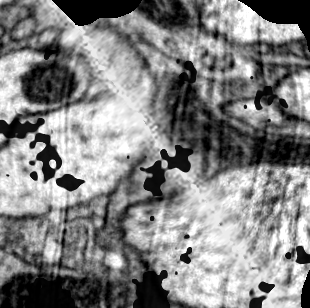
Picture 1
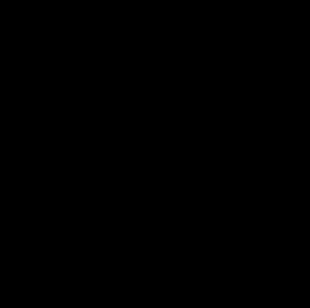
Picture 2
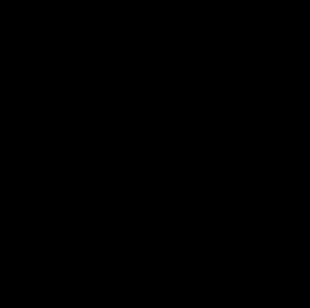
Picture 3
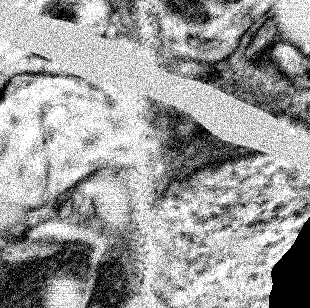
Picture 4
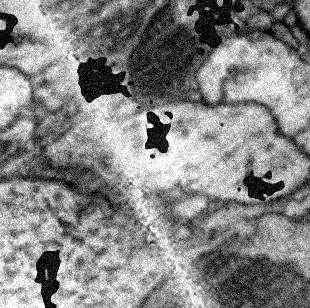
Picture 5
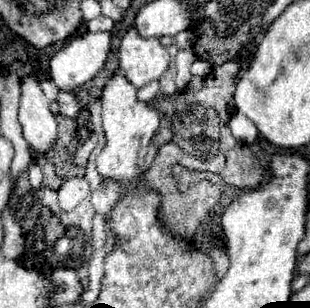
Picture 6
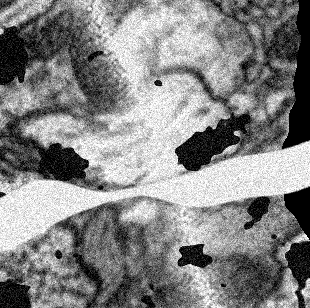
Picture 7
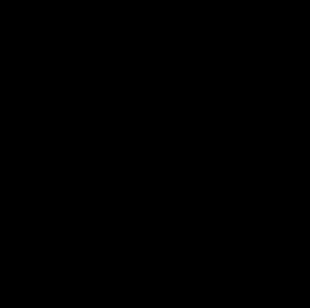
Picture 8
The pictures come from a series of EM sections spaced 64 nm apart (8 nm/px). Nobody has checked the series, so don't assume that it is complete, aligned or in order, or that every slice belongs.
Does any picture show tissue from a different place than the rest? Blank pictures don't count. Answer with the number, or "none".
6

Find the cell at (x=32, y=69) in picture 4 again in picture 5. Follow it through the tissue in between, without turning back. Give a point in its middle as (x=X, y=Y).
(x=254, y=67)

